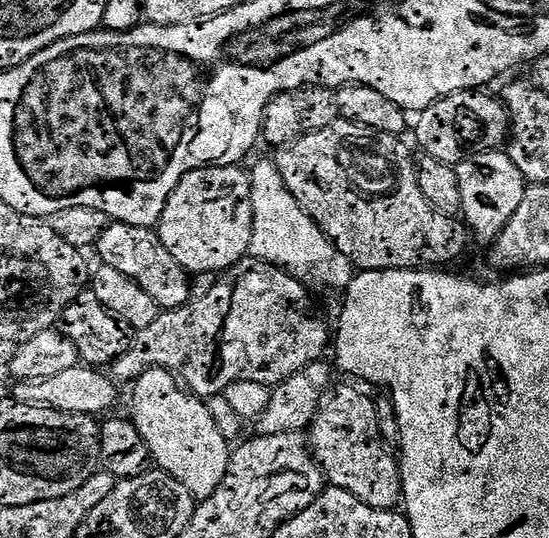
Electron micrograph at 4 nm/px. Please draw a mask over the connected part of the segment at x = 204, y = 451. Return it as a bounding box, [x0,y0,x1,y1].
[130,368,230,501]

